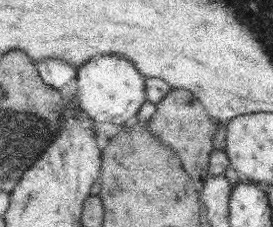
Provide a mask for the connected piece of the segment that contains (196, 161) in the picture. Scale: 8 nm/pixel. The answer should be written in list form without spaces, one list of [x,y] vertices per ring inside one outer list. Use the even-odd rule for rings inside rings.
[[[173,88],[155,106],[149,131],[176,152],[181,166],[192,179],[202,182],[209,175],[209,154],[214,150],[212,139],[221,124],[213,120],[200,100],[186,89]]]

